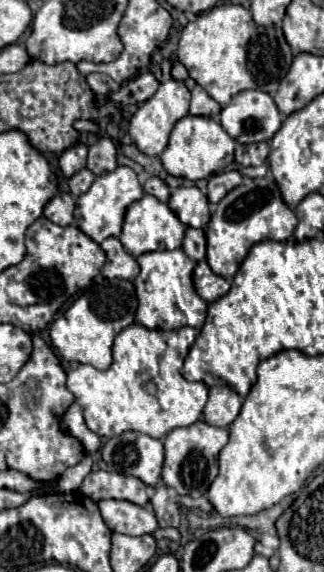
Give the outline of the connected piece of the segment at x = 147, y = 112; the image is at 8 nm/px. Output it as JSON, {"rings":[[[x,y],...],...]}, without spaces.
{"rings":[[[178,80],[162,82],[158,92],[150,100],[146,100],[146,104],[142,104],[130,120],[128,132],[134,140],[134,144],[138,146],[138,150],[148,156],[160,156],[162,150],[168,146],[172,128],[176,126],[178,120],[182,120],[188,114],[188,106],[190,106],[190,90],[186,88],[184,82],[178,82]]]}

